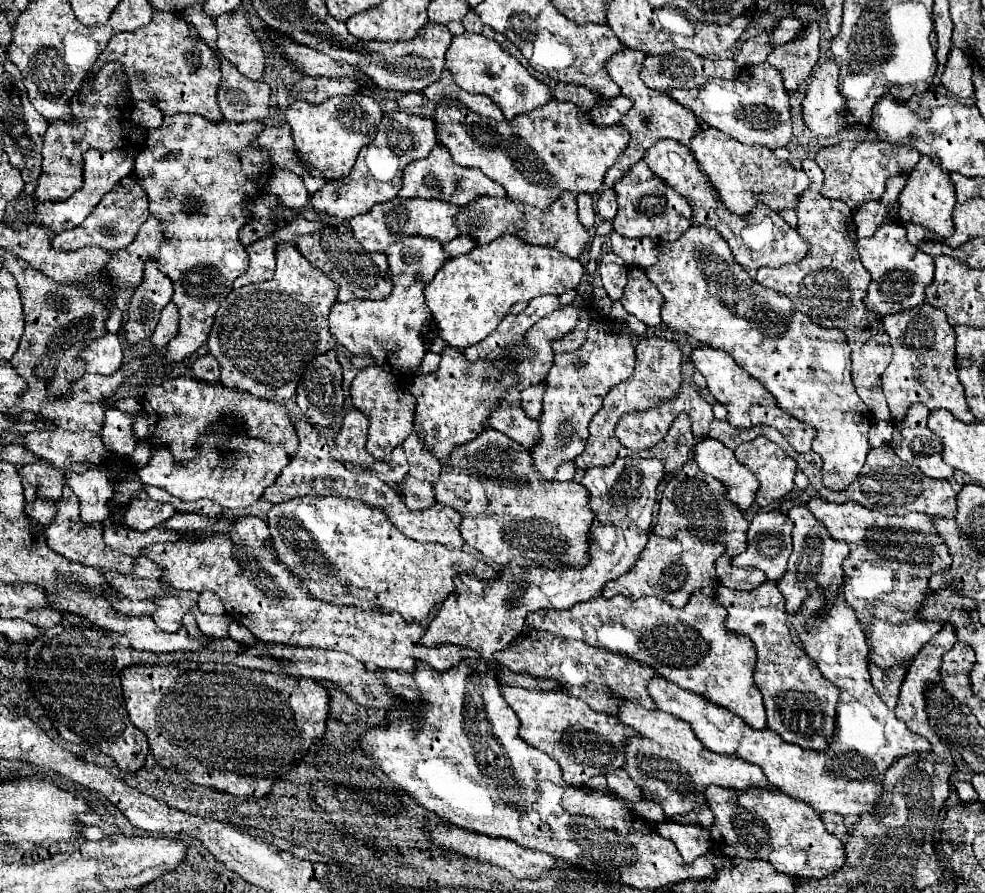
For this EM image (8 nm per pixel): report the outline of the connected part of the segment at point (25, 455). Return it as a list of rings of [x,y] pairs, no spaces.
[[[8,444],[4,446],[4,460],[12,462],[14,466],[24,466],[24,464],[32,464],[32,462],[46,462],[44,458],[32,454],[30,450],[24,450],[22,446],[16,444]]]

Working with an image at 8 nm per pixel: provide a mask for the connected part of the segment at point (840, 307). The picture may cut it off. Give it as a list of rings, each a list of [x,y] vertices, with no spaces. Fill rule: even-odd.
[[[802,160],[802,170],[808,174],[810,178],[810,186],[796,198],[796,214],[798,214],[798,230],[800,236],[804,240],[808,240],[810,244],[810,252],[806,254],[804,262],[798,264],[784,264],[780,268],[760,268],[756,274],[756,282],[760,282],[766,288],[772,288],[776,292],[784,292],[792,298],[794,306],[808,314],[812,318],[812,322],[822,324],[822,326],[840,326],[846,332],[848,344],[856,350],[860,350],[870,336],[878,334],[878,326],[882,322],[880,314],[876,314],[874,310],[866,308],[866,288],[870,284],[870,274],[868,270],[862,266],[858,250],[856,250],[856,226],[852,220],[852,210],[840,202],[840,200],[828,200],[824,196],[820,196],[820,186],[822,186],[822,170],[818,168],[818,164],[814,160]]]

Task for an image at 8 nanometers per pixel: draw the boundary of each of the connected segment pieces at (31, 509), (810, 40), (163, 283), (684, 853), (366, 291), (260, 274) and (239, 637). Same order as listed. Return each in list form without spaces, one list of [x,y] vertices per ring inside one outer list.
[[[38,498],[32,506],[26,504],[26,514],[28,514],[32,520],[40,522],[40,524],[50,524],[52,518],[54,518],[54,514],[56,514],[56,508],[54,508],[52,504],[44,502],[42,498]]]
[[[798,34],[792,42],[776,46],[770,52],[768,62],[782,72],[788,92],[796,92],[804,84],[800,70],[810,72],[818,62],[820,38],[822,34]]]
[[[156,262],[144,264],[144,280],[130,298],[130,316],[124,326],[130,344],[148,340],[160,320],[162,308],[172,300],[172,282],[156,268]]]
[[[662,822],[658,826],[658,832],[664,838],[670,838],[684,862],[692,862],[700,854],[706,854],[712,846],[712,836],[708,828],[702,828],[700,824],[674,824],[674,822]]]
[[[312,234],[308,238],[296,238],[296,248],[300,254],[320,268],[328,278],[338,284],[338,302],[350,300],[382,300],[392,292],[392,276],[388,258],[382,252],[374,252],[374,260],[348,260],[352,252],[364,254],[364,248],[352,238],[352,234]]]
[[[272,234],[268,238],[262,238],[262,240],[250,244],[246,248],[246,252],[250,256],[250,266],[240,278],[236,278],[234,288],[246,286],[246,284],[254,284],[254,282],[272,280],[274,268],[276,268],[276,246],[280,242],[288,242],[288,240]]]
[[[232,622],[229,627],[229,636],[237,641],[242,647],[252,647],[257,643],[253,634],[238,622]]]

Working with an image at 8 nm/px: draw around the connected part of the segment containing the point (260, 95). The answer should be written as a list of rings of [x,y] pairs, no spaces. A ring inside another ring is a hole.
[[[220,58],[222,82],[218,88],[218,106],[228,122],[264,120],[270,114],[270,86],[242,76],[236,66]]]

